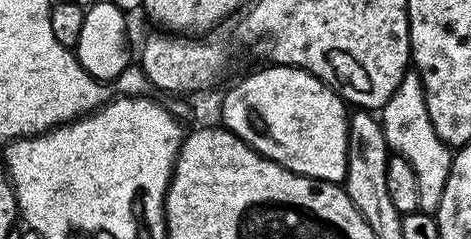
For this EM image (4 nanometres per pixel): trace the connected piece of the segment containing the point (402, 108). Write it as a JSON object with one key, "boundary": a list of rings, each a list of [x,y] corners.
{"boundary":[[[407,71],[406,76],[396,86],[396,94],[380,109],[380,123],[384,130],[386,145],[391,153],[402,156],[416,170],[416,186],[420,190],[420,209],[431,214],[437,213],[440,194],[444,194],[444,182],[448,182],[448,170],[452,152],[448,145],[436,134],[432,118],[428,118],[426,95],[417,71]]]}

